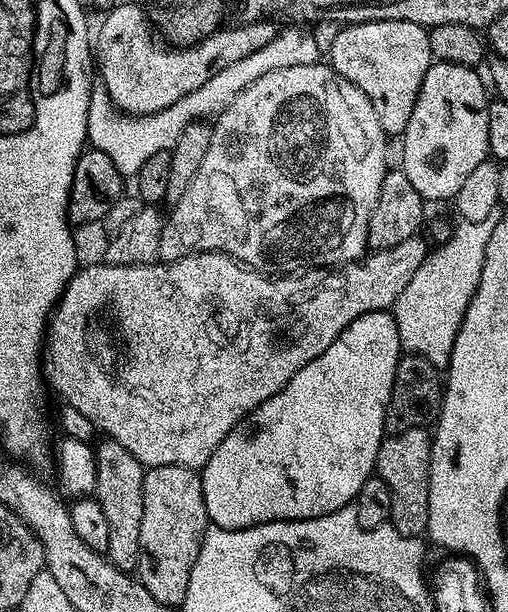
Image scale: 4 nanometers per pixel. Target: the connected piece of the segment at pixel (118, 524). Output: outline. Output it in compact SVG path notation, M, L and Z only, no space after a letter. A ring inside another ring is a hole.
M109 438L97 441L94 448L96 484L93 495L108 521L108 546L105 557L122 572L133 573L140 558L140 518L144 518L144 478L146 468L120 442Z

